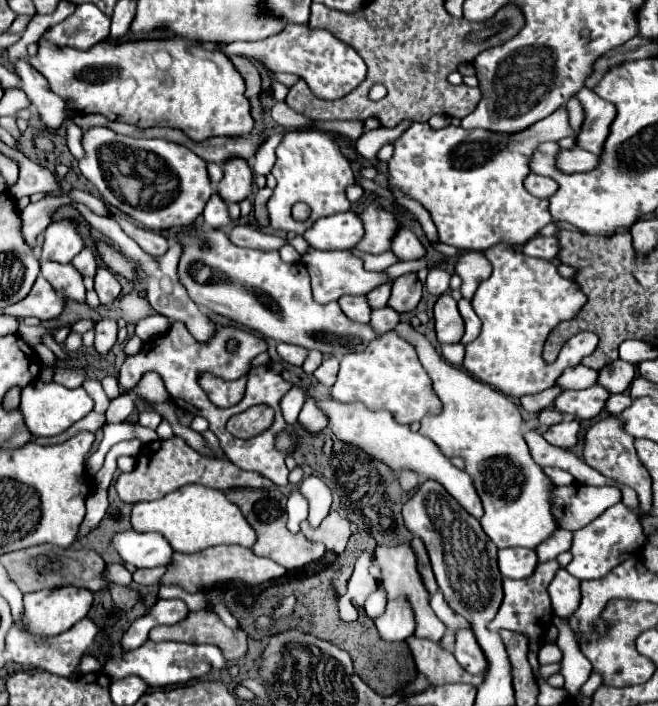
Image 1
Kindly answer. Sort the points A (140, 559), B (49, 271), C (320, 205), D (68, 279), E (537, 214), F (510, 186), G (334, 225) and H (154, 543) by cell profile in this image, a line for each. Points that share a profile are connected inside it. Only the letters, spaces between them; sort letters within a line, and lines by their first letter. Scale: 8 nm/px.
A H
B D
C
E F
G

